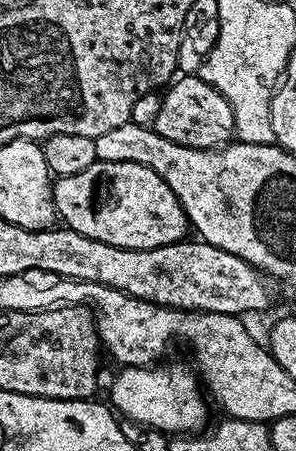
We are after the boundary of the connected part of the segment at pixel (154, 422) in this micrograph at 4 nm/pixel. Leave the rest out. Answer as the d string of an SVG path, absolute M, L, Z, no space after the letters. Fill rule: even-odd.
M160 362L145 368L120 367L111 384L110 407L123 420L132 420L153 430L168 434L202 433L208 427L208 401L205 399L201 381L190 367L187 369L183 364L167 363Z

